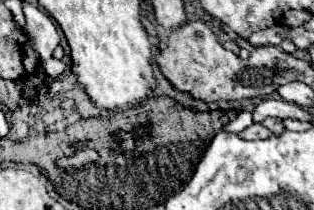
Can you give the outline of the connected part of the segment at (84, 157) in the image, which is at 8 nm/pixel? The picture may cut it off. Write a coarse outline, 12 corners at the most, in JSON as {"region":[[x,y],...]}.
{"region":[[82,149],[74,157],[58,159],[59,167],[82,167],[98,159],[94,149]]}

